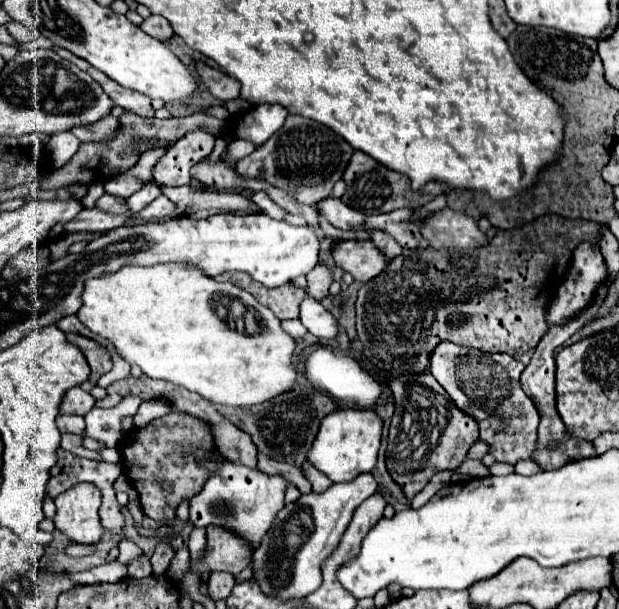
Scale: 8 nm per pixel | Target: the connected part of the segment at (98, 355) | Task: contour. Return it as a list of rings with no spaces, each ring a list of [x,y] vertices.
[[[66,334],[66,336],[86,356],[86,360],[90,364],[90,382],[98,382],[98,378],[112,368],[108,352],[102,346],[98,346],[94,340],[88,340],[84,336],[78,336],[78,334]]]

